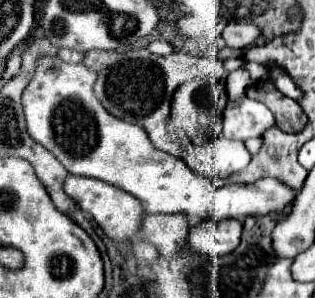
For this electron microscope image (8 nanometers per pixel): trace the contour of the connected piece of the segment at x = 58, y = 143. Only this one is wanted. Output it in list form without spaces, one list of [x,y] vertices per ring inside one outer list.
[[[45,56],[23,92],[21,102],[29,134],[53,152],[71,174],[91,176],[133,194],[143,204],[149,204],[149,214],[181,212],[193,222],[205,218],[259,218],[295,202],[299,190],[271,176],[253,184],[231,182],[213,186],[209,178],[191,172],[181,158],[157,150],[141,126],[111,116],[93,92],[95,78],[97,74],[85,64],[67,64],[59,56]]]

